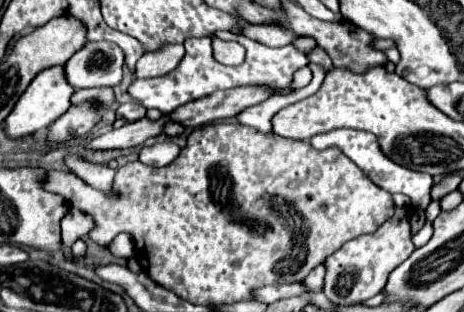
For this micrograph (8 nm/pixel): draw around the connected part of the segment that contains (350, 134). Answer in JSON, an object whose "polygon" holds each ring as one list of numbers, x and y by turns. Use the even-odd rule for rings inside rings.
{"polygon":[[336,129,324,134,314,136,312,139,312,145,316,149,326,149,326,147,338,147,346,157,350,157,364,173,366,177,376,183,378,187,386,189,388,193,402,193,402,195,408,195,412,205,416,209,426,209,428,203,430,203,430,187,432,187,432,177,430,175,424,175,424,173,418,173,418,171,412,171,412,169,406,169,406,167,400,167,396,165,394,161,390,161,378,147,376,143,376,137,372,133,366,133,366,131,356,131,356,129]]}

